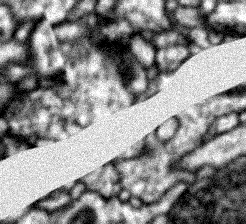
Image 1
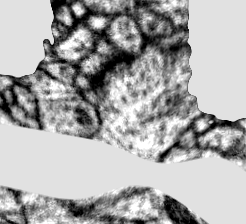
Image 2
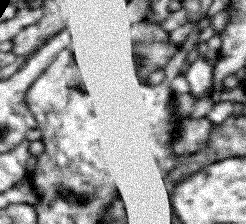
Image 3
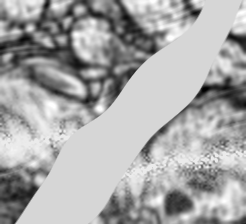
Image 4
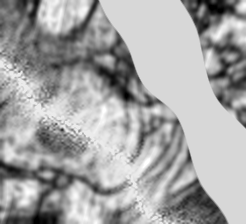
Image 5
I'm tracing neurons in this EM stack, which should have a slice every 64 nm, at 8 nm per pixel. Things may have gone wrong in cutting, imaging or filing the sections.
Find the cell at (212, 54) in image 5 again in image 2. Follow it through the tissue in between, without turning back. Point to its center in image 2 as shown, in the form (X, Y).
(70, 51)

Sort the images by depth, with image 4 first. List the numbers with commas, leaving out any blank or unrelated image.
4, 1, 2, 3, 5

